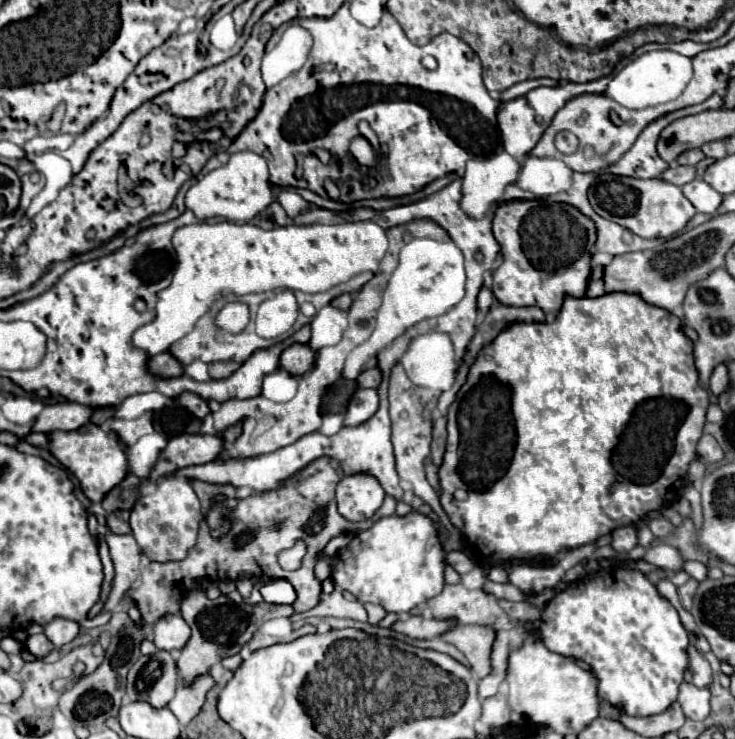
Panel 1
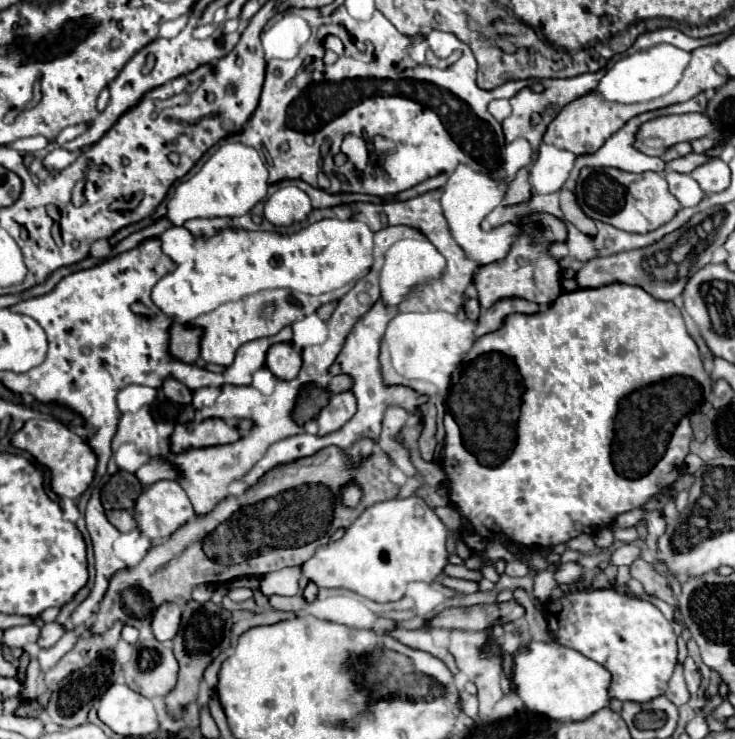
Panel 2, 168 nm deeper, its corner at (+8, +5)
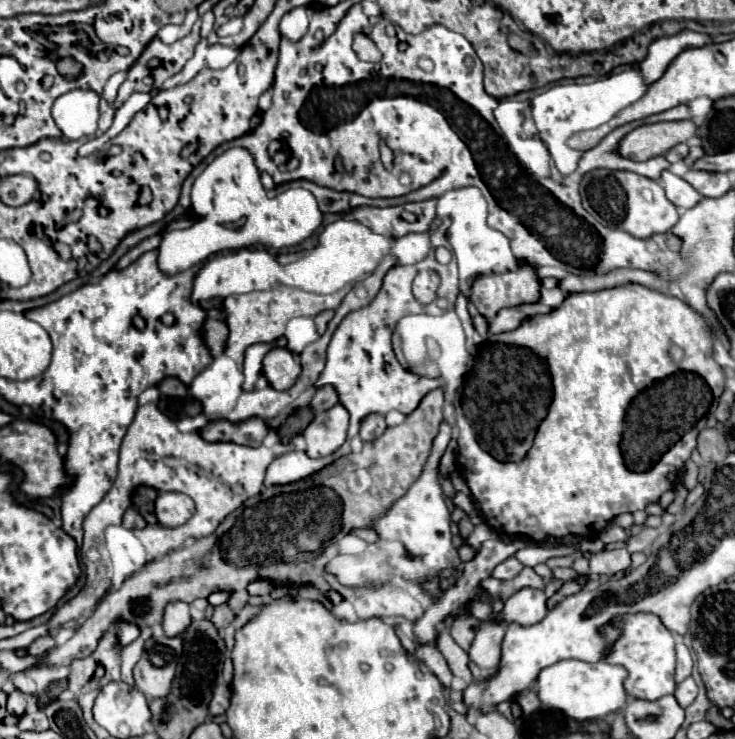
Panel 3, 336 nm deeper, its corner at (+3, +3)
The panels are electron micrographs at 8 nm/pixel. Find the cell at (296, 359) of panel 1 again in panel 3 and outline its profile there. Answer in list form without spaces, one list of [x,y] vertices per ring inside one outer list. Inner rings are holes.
[[[274,347],[266,357],[264,357],[264,375],[270,381],[274,389],[290,389],[294,381],[298,379],[302,367],[298,359],[294,357],[292,351]]]

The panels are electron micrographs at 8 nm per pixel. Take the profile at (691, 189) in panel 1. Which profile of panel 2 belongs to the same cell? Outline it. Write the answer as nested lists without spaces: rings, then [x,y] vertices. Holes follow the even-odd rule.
[[[669,171],[665,175],[665,179],[669,183],[669,191],[677,197],[681,207],[695,207],[705,197],[705,193],[701,191],[701,187],[697,185],[697,181],[691,175],[681,175],[681,173]]]

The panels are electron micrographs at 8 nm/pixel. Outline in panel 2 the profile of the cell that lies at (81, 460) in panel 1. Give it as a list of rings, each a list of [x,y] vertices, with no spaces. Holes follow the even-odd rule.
[[[55,419],[25,421],[25,425],[19,431],[11,433],[9,443],[17,449],[31,453],[41,465],[45,465],[51,471],[51,491],[61,497],[69,497],[69,499],[77,501],[95,477],[97,457],[91,451],[91,447],[87,445],[87,441],[83,437],[71,433],[63,423],[59,423]]]

